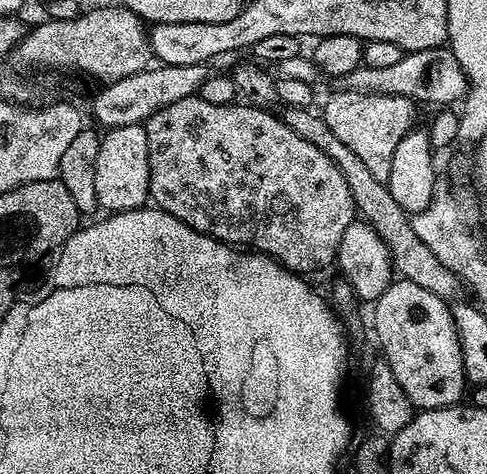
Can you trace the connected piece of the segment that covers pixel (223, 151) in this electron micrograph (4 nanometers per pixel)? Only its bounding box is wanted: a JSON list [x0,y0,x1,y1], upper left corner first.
[144,95,355,275]

